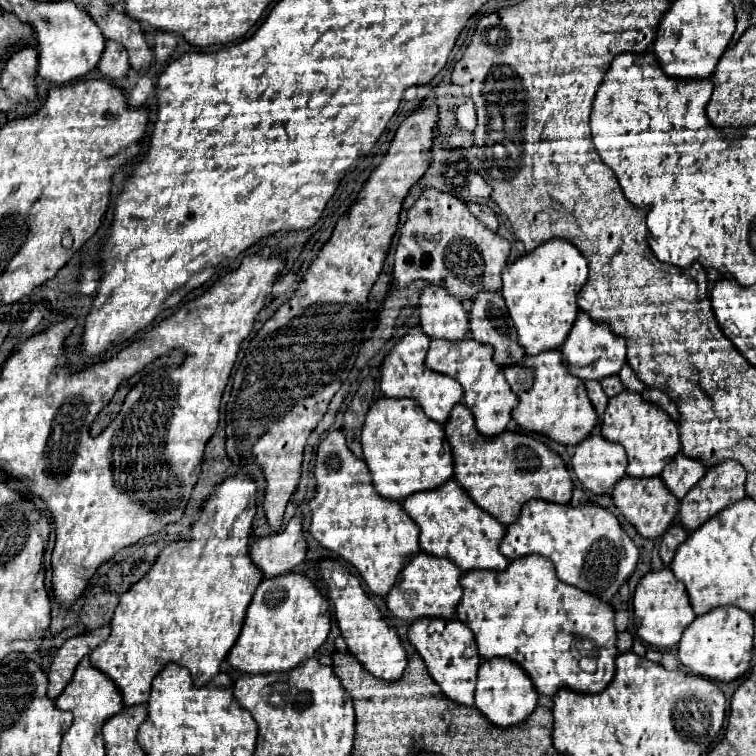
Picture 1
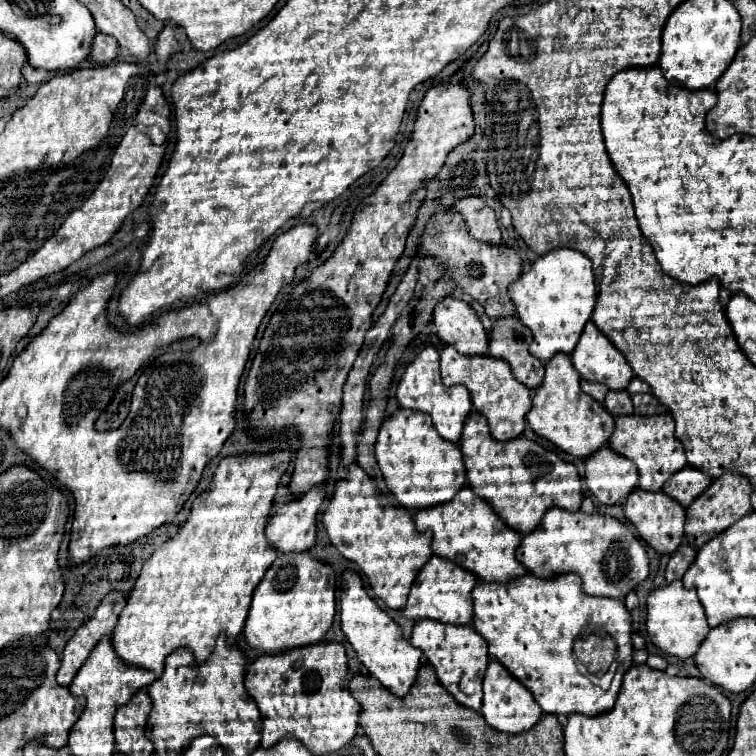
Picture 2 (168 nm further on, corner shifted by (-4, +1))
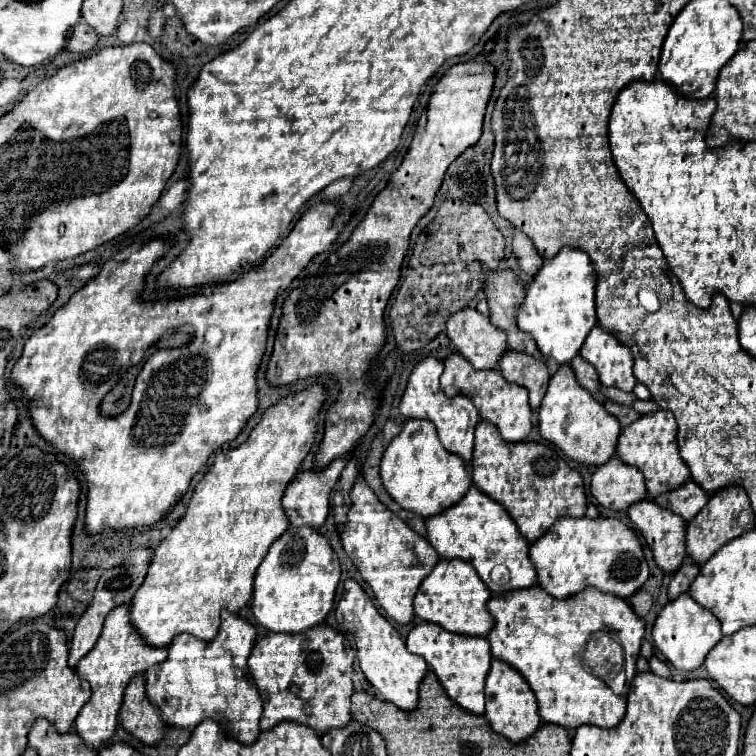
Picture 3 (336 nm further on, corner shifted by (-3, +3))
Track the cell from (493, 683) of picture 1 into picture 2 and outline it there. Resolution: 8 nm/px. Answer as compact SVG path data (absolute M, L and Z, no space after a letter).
M496 660L488 664L486 676L484 676L484 704L480 712L494 730L508 732L508 734L520 734L530 730L542 716L542 710L532 698L532 692L526 690L526 686L520 684L516 678L512 678L512 674Z

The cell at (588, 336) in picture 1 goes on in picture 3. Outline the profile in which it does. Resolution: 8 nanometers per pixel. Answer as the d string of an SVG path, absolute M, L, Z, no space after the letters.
M597 324L589 332L583 348L581 358L595 366L599 380L603 386L621 388L625 392L631 392L637 384L633 376L633 360L631 350L625 344L619 344L615 336L601 330Z

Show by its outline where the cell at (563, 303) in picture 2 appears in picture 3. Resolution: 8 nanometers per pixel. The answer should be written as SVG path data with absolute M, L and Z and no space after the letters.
M565 246L555 258L543 262L541 270L527 286L523 304L517 308L517 324L523 332L529 332L535 338L543 358L563 364L579 354L589 330L597 324L595 276L591 260L583 250Z

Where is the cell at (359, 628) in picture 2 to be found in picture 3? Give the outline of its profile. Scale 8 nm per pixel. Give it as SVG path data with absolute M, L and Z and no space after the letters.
M345 580L345 594L337 604L335 616L347 634L353 636L357 646L357 656L365 678L377 690L377 696L393 702L401 710L413 710L417 706L417 690L427 674L427 662L411 654L405 646L405 640L399 636L397 628L391 626L375 608L375 602L363 592L363 588L355 580Z

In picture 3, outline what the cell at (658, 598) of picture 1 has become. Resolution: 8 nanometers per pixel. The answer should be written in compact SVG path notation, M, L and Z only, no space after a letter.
M689 594L677 596L675 600L669 600L653 626L653 642L659 648L659 652L679 670L695 670L703 664L707 652L723 638L721 632L721 624L719 620L707 612L707 608L703 608L701 604L695 604L695 600L691 600Z

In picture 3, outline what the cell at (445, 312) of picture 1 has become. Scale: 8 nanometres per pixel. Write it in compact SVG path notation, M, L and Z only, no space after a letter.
M463 308L447 318L447 336L451 344L473 364L473 368L497 368L497 360L507 348L507 338L487 316L475 308Z

